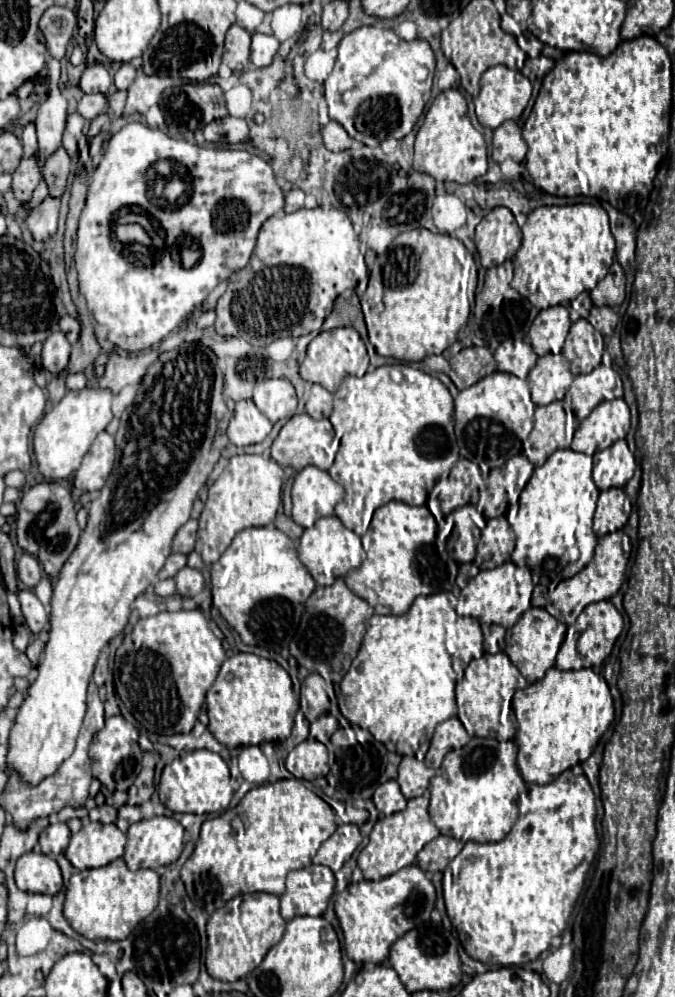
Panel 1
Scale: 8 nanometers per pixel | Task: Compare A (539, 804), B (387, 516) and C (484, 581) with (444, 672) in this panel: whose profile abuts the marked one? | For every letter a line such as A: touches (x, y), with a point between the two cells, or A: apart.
A: apart
B: touches (413, 601)
C: touches (463, 615)

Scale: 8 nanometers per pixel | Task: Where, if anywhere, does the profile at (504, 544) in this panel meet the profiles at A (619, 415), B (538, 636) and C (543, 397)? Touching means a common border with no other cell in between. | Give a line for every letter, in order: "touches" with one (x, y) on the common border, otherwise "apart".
A: apart
B: apart
C: apart

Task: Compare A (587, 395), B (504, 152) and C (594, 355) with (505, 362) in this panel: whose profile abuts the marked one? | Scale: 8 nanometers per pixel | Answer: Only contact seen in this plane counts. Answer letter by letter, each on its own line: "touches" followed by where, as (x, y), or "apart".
A: apart
B: apart
C: apart

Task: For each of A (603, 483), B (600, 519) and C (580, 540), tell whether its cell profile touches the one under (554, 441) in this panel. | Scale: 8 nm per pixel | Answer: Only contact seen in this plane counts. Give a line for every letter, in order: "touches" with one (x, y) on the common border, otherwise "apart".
A: apart
B: apart
C: touches (551, 454)

